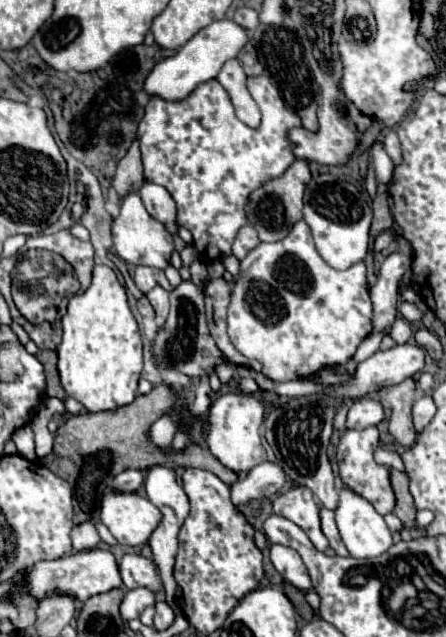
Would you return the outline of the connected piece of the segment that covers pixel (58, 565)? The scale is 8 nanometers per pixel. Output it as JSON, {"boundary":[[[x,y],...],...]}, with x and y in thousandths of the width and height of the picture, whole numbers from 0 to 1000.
{"boundary":[[[217,859],[132,874],[123,881],[87,881],[61,893],[56,906],[61,906],[61,918],[70,931],[83,940],[92,940],[110,925],[137,925],[137,931],[155,931],[173,937],[173,943],[195,943],[204,934],[235,931],[235,928],[249,928],[276,918],[258,874],[244,865],[231,865]]]}

